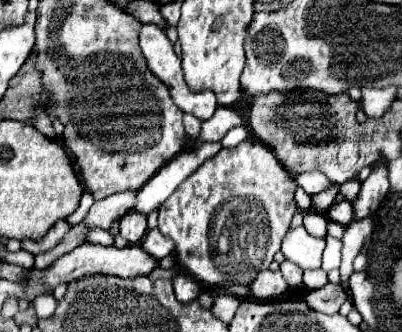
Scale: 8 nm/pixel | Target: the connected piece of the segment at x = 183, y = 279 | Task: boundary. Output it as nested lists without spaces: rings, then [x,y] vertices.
[[[178,274],[172,278],[172,284],[174,284],[174,292],[176,292],[176,298],[182,300],[182,302],[188,302],[188,300],[196,300],[198,292],[200,292],[200,286],[186,274]]]

